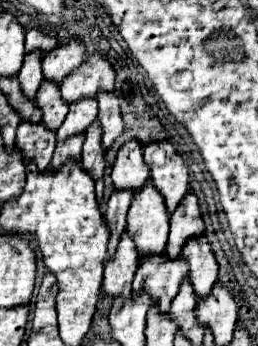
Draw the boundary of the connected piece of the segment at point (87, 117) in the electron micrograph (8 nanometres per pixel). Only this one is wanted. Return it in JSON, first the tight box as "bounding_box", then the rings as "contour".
{"bounding_box":[56,100,98,142],"contour":[[[94,100],[76,102],[74,106],[70,106],[70,112],[62,122],[62,126],[56,130],[56,140],[66,142],[76,134],[86,132],[88,126],[96,120],[96,114],[98,114],[98,106],[94,106]]]}

